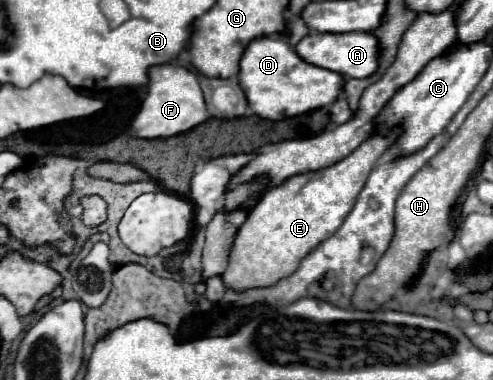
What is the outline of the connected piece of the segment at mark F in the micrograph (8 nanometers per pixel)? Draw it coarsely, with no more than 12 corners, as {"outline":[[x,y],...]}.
{"outline":[[148,70],[132,122],[140,138],[168,138],[210,118],[198,76]]}

